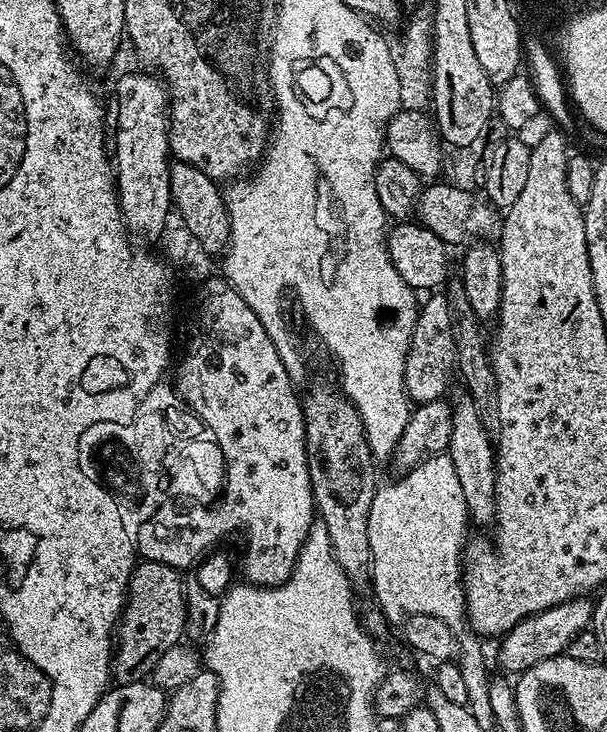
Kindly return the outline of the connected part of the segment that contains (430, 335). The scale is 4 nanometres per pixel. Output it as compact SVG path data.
M432 294L428 301L419 305L414 322L414 330L410 334L410 346L406 350L406 370L404 371L404 385L409 401L413 405L425 404L441 399L448 388L448 382L456 366L456 343L452 341L452 312L448 308L448 298L444 294Z

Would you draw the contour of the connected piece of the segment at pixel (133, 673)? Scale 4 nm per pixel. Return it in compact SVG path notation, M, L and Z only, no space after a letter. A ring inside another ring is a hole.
M141 559L137 563L128 583L128 595L123 612L120 613L118 627L114 632L114 655L112 657L112 676L116 684L141 683L158 662L175 644L181 643L186 636L186 602L184 601L184 582L181 573L166 566L160 560Z

